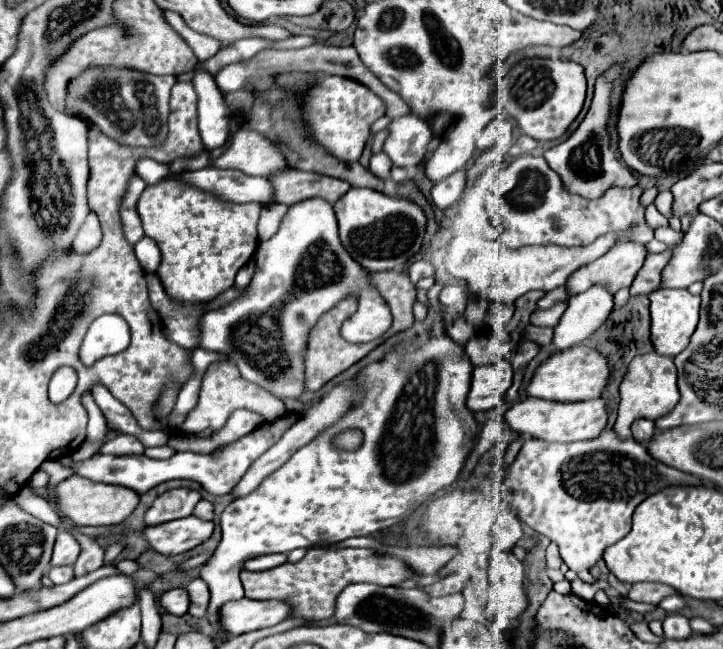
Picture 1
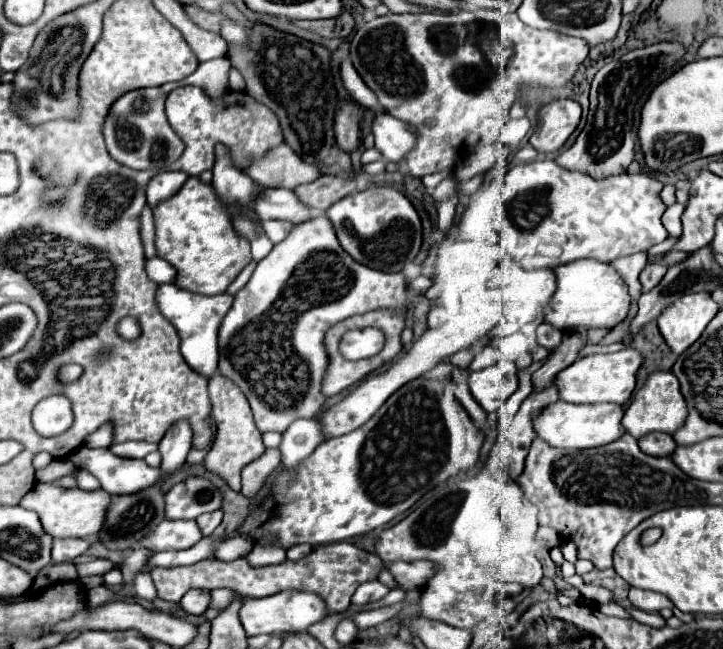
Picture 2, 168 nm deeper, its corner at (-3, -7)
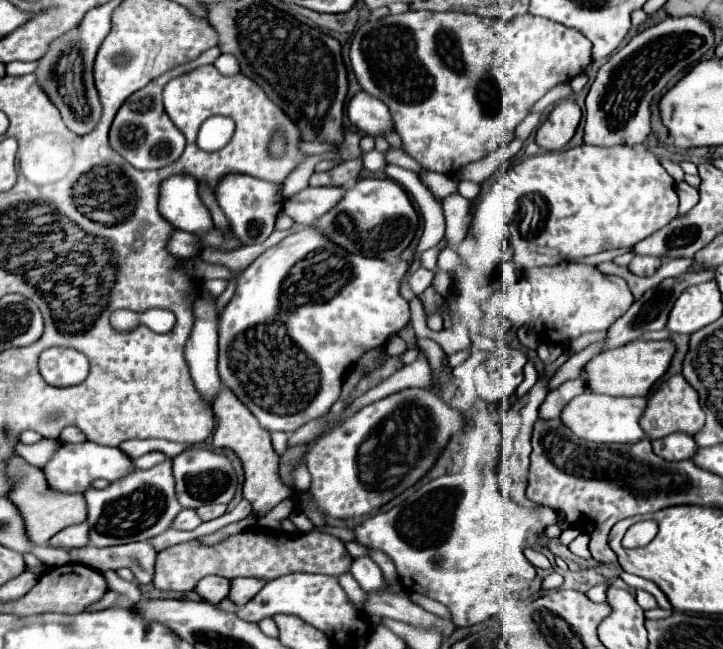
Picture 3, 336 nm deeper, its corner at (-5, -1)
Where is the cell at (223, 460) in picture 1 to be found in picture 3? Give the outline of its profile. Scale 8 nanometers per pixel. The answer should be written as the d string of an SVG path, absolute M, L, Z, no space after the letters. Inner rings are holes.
M91 441L83 443L65 443L55 455L53 459L43 467L43 473L47 477L47 483L57 489L57 491L67 491L67 493L83 493L93 479L107 479L107 481L117 481L121 479L121 475L129 475L129 471L133 471L133 461L131 457L127 457L117 447L107 447L97 445Z

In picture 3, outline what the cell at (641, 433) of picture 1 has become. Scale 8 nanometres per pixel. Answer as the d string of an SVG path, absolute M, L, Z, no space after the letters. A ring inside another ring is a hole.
M673 433L673 435L667 435L665 439L657 439L651 443L653 443L653 451L661 455L661 459L669 459L669 461L691 459L697 451L693 437L685 433Z

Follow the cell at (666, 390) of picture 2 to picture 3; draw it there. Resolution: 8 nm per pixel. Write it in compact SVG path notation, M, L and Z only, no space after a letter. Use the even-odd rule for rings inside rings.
M673 375L663 381L657 389L647 395L645 415L641 415L641 429L649 439L659 439L675 431L683 431L687 435L695 435L705 423L705 413L699 407L697 391L683 379L683 375Z

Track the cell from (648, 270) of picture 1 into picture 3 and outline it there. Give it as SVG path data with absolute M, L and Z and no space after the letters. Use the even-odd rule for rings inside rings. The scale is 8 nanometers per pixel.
M635 255L633 261L629 263L629 271L639 275L639 277L647 277L653 275L661 265L661 259L653 259L653 257L645 257L645 255Z

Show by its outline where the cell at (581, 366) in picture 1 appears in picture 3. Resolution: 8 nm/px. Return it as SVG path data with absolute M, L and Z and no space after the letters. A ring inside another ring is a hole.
M633 341L593 357L583 367L583 379L587 383L587 389L593 393L625 395L625 397L647 395L653 383L667 371L673 353L675 353L675 347L671 341Z

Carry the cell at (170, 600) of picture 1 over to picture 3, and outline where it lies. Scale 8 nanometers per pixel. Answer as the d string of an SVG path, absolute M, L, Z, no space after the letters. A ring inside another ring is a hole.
M205 577L205 579L201 579L199 583L197 583L197 587L195 587L195 593L201 597L201 599L205 599L207 603L219 603L221 599L225 599L227 597L227 593L229 593L229 579L225 579L225 577Z

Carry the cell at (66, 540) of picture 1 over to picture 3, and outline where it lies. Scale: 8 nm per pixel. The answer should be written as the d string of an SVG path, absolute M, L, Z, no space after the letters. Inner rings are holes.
M85 523L71 525L71 527L59 531L57 535L53 535L49 545L51 547L61 547L61 549L79 549L79 547L85 547L85 545L89 545L87 531L89 531L89 527Z

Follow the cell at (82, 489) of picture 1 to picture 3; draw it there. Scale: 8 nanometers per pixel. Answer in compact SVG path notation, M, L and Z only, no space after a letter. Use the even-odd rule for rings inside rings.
M15 457L15 459L9 461L9 473L19 481L17 487L11 491L9 499L19 507L21 515L25 519L29 539L35 545L45 545L61 529L85 521L87 507L85 507L83 495L57 495L57 491L49 491L49 483L45 483L43 471L37 469L37 467L31 467L21 457Z

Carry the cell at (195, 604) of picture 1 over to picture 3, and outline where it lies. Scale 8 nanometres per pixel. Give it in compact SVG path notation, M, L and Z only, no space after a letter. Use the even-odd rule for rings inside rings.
M233 579L231 581L231 589L227 599L231 599L235 605L245 605L249 599L253 599L261 589L263 589L265 581L261 579Z

